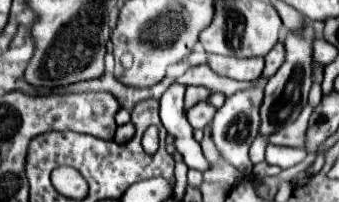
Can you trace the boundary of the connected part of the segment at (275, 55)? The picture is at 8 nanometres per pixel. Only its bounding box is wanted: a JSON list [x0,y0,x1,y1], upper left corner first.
[262,41,286,81]

